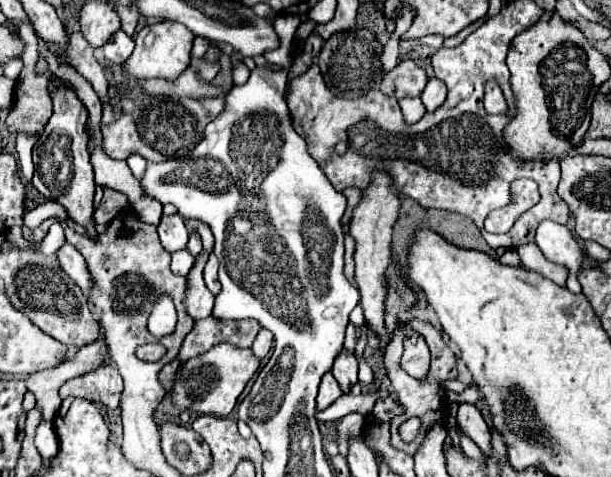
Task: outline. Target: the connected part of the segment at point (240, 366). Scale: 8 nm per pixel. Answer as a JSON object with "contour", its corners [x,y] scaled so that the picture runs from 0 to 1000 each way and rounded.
{"contour":[[[355,721],[342,738],[309,751],[303,763],[293,767],[286,805],[280,818],[280,843],[293,860],[309,860],[319,868],[349,868],[349,872],[375,872],[375,864],[385,855],[391,826],[404,809],[404,801],[414,792],[414,784],[424,771],[424,751],[404,730],[388,730],[381,721]]]}

